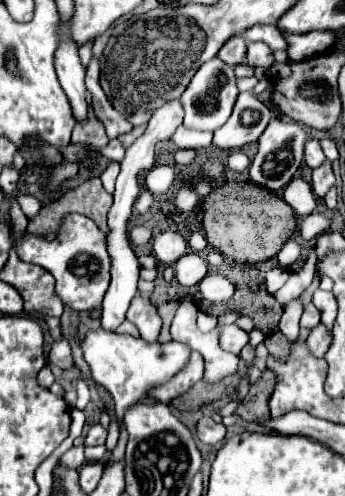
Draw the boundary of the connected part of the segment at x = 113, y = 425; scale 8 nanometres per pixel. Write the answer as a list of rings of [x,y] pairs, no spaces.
[[[110,409],[110,411],[108,411],[108,414],[110,416],[110,427],[108,430],[108,436],[105,445],[108,449],[108,452],[111,453],[117,446],[120,431],[117,426],[116,420],[114,419],[114,409]]]

